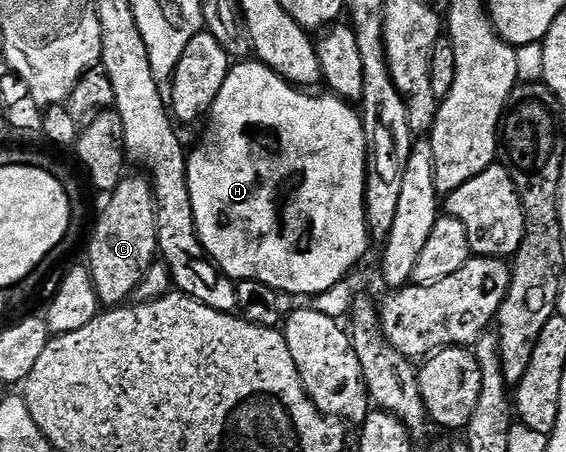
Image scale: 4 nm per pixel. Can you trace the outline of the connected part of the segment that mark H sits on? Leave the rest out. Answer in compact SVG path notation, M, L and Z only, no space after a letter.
M248 58L248 59L246 59L246 60L244 60L244 61L242 61L242 62L239 62L239 63L236 63L236 64L235 64L235 65L234 65L234 67L232 67L232 69L231 69L231 72L230 72L230 73L229 73L229 74L228 74L228 75L227 75L227 77L226 77L226 78L225 78L225 86L221 86L221 94L217 94L217 98L216 98L216 99L215 99L215 101L214 101L214 102L213 102L213 106L212 106L212 107L211 107L211 110L210 110L210 113L209 113L209 115L208 115L208 116L207 116L207 117L206 117L206 120L205 120L205 123L206 123L206 122L207 122L207 129L205 129L205 130L204 130L204 132L203 132L203 136L204 136L204 140L203 140L203 141L201 141L201 142L200 142L200 144L199 144L199 145L197 145L197 146L196 146L196 148L195 148L195 149L193 149L193 150L192 150L192 149L190 149L190 152L189 152L189 155L188 155L188 157L187 157L187 181L188 181L188 182L189 182L189 198L190 198L190 199L191 199L191 201L192 201L192 202L193 202L193 214L194 214L194 215L195 215L195 229L196 229L196 230L197 230L197 234L198 234L198 235L199 235L199 241L201 241L201 243L203 243L203 249L204 249L204 250L205 250L205 251L207 251L207 254L208 254L208 256L210 256L210 257L211 257L211 259L212 259L212 260L214 260L214 261L215 261L215 263L216 263L216 264L218 264L218 266L219 266L219 268L220 268L220 269L221 269L221 270L222 270L222 272L223 272L223 273L225 273L225 275L226 275L226 276L227 276L227 277L228 277L228 278L230 278L230 279L231 279L231 280L233 280L233 281L236 281L236 282L238 282L238 281L241 281L241 280L256 280L256 281L257 281L257 282L265 282L265 283L266 283L266 284L268 284L268 285L269 285L269 286L273 286L273 287L274 287L274 288L276 288L276 290L277 290L277 291L279 291L279 292L280 292L280 294L286 294L286 295L287 295L287 296L288 296L288 297L290 297L290 296L289 296L289 295L291 295L291 296L307 296L307 298L313 298L313 297L314 297L314 296L316 296L316 295L317 295L317 294L321 294L321 293L322 293L322 292L324 292L324 291L325 291L325 290L329 290L329 289L330 289L330 288L332 288L332 287L333 287L333 286L337 286L337 282L341 282L341 281L342 281L342 280L345 280L345 279L348 279L348 277L350 277L350 276L351 276L351 275L352 275L352 273L354 273L354 272L351 272L351 271L353 271L353 270L354 270L354 268L355 268L355 267L357 267L357 266L358 266L358 264L359 264L359 259L361 259L361 258L362 258L362 256L363 256L363 255L365 255L365 254L366 254L366 252L367 252L367 244L368 244L368 245L369 245L369 221L368 221L368 219L367 219L367 135L366 135L366 134L365 134L365 130L364 130L364 129L363 129L363 117L362 117L362 115L360 115L360 113L359 113L359 112L358 112L358 111L356 111L356 109L355 109L355 112L354 112L354 110L353 110L353 109L351 109L351 108L354 108L354 107L352 107L352 105L351 105L351 104L350 104L350 103L348 103L348 101L346 101L346 100L341 100L341 99L339 99L339 97L338 97L338 96L336 96L336 95L334 95L334 94L326 94L326 95L327 95L327 96L310 96L310 95L311 95L311 94L312 94L312 93L311 93L311 92L310 92L310 91L307 91L307 90L304 90L304 89L302 89L302 88L300 88L300 87L298 87L298 86L296 86L296 85L294 85L294 84L291 84L291 83L289 83L289 82L288 82L288 81L287 81L287 80L285 80L285 79L283 79L283 77L281 77L281 76L278 76L278 75L277 75L277 73L275 73L275 72L274 72L274 71L273 71L273 69L272 69L272 68L270 68L270 67L269 67L269 66L265 66L265 65L264 65L264 64L261 64L261 63L259 63L259 61L258 61L258 59L255 59L255 58Z

